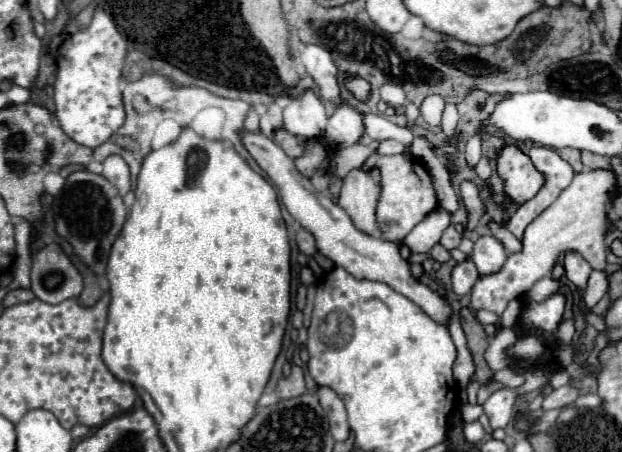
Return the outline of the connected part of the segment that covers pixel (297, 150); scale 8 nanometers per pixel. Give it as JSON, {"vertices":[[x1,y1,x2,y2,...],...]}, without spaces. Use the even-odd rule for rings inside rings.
{"vertices":[[284,129,276,133,274,141,276,141,292,159,298,157,298,155,302,155,302,151,304,151,304,147,306,147,306,139,300,139,300,137,296,137,296,135,288,135,288,131,284,131]]}

